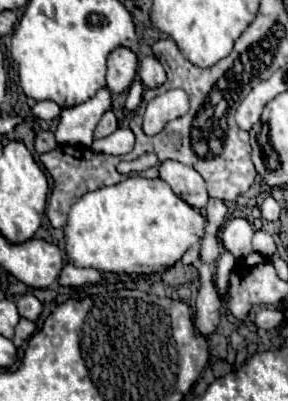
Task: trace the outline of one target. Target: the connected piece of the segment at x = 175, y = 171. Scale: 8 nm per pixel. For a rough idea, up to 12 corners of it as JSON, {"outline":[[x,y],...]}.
{"outline":[[166,160],[160,178],[178,198],[200,210],[206,184],[194,168]]}

